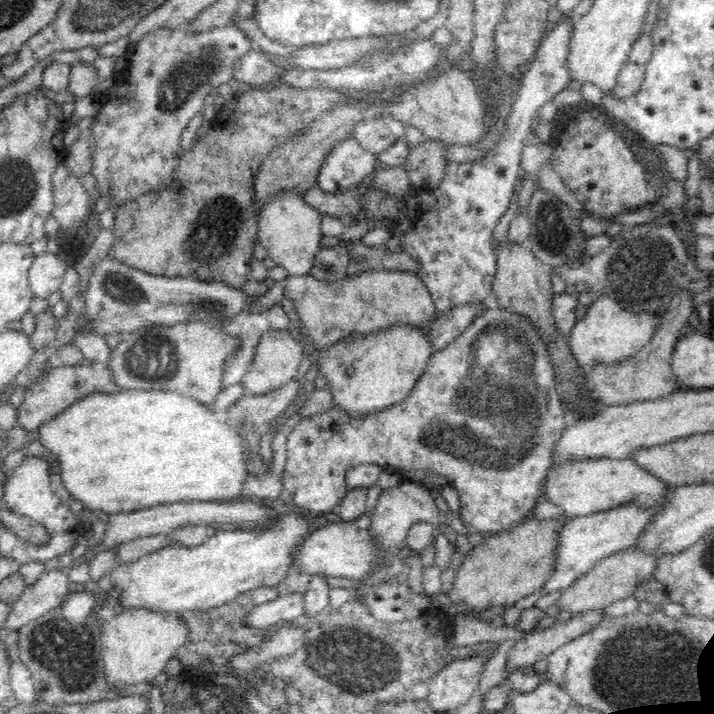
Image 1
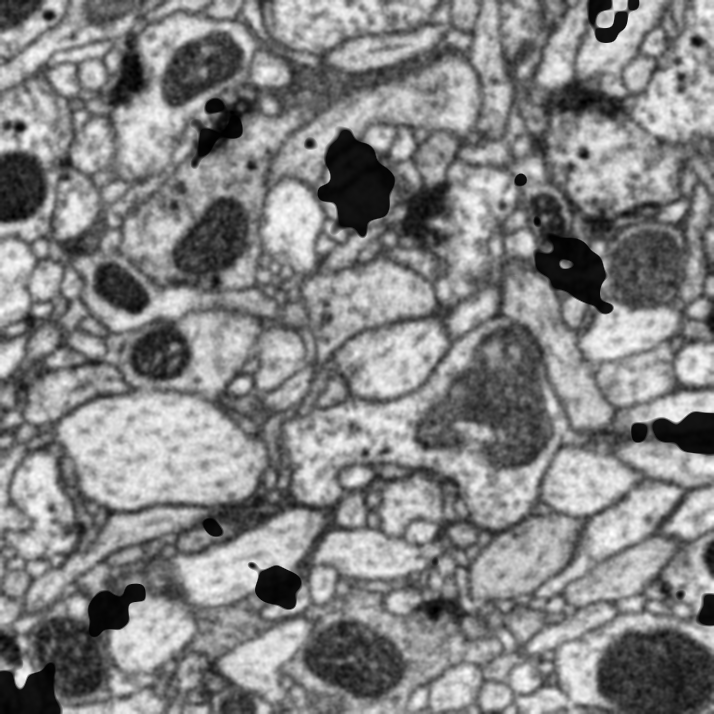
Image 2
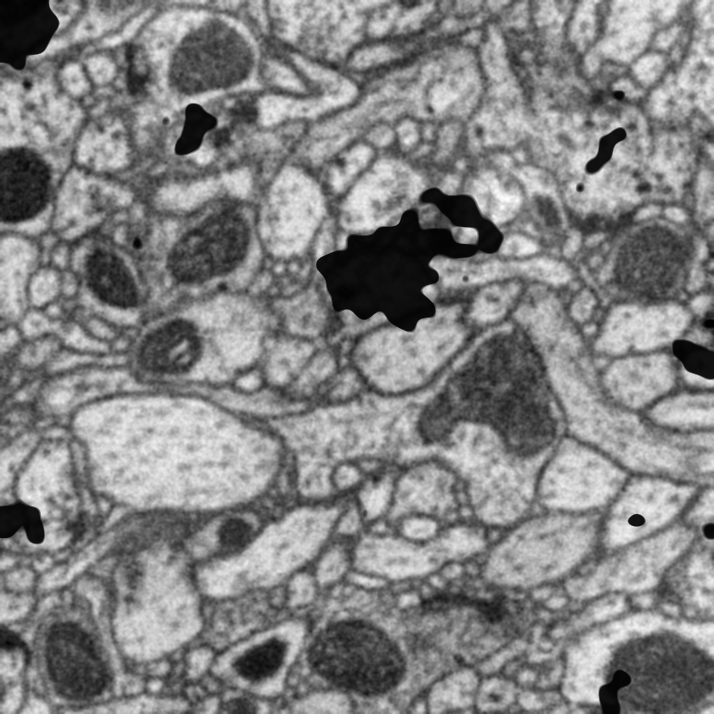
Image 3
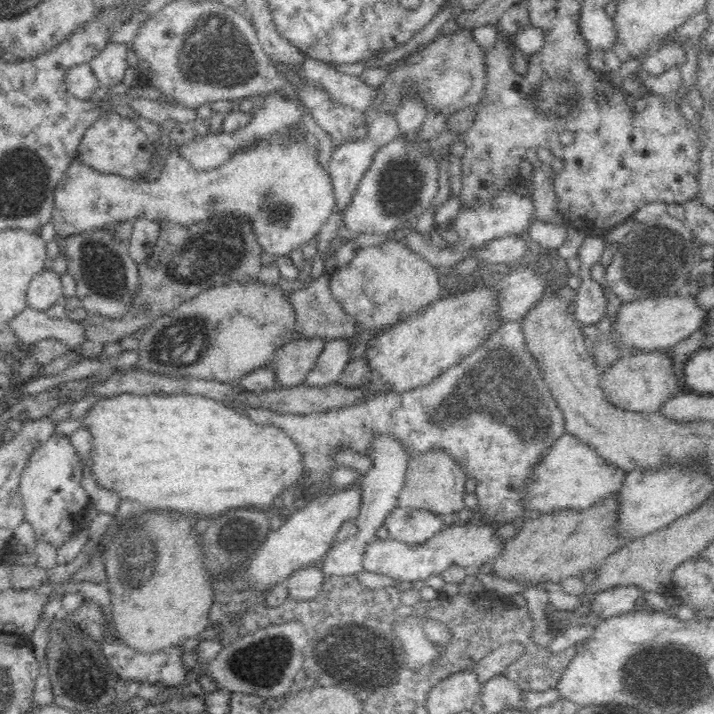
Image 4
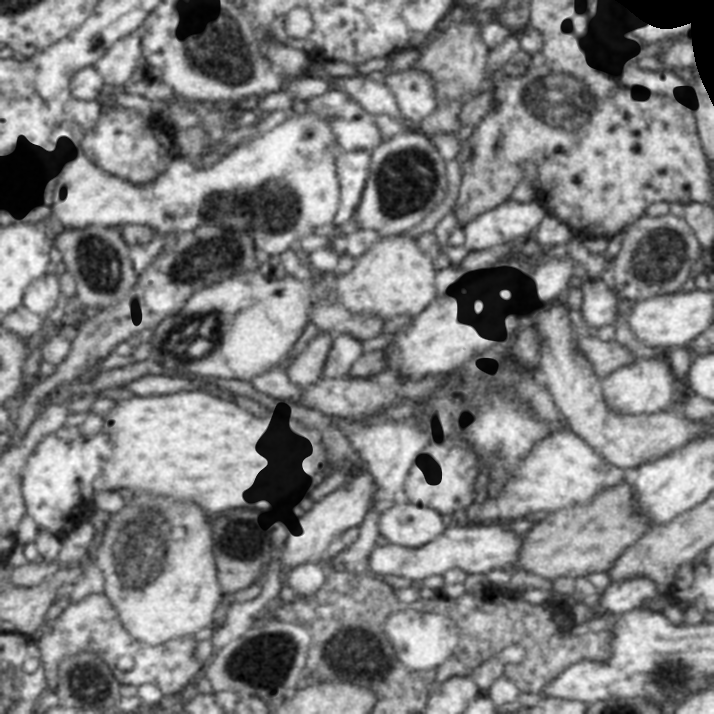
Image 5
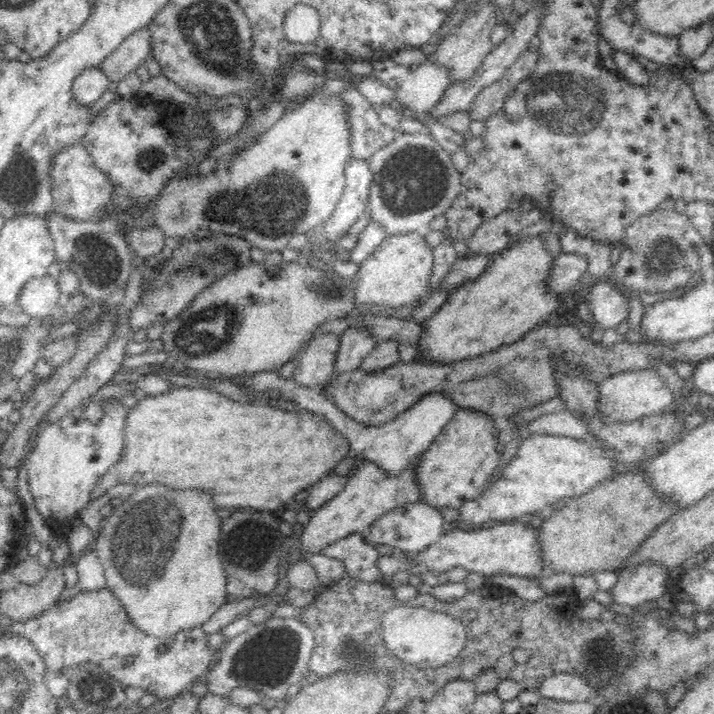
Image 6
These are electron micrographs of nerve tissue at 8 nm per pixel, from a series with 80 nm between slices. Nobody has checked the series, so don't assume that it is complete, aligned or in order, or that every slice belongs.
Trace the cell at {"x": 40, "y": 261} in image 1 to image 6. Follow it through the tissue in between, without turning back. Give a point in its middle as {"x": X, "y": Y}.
{"x": 41, "y": 296}

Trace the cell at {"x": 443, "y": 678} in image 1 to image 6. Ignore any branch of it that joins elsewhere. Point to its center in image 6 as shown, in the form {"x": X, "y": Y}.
{"x": 447, "y": 709}

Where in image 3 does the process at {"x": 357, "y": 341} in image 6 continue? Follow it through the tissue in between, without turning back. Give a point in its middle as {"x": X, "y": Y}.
{"x": 324, "y": 365}

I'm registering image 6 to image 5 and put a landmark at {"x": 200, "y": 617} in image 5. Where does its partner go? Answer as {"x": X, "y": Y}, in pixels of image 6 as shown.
{"x": 200, "y": 617}

